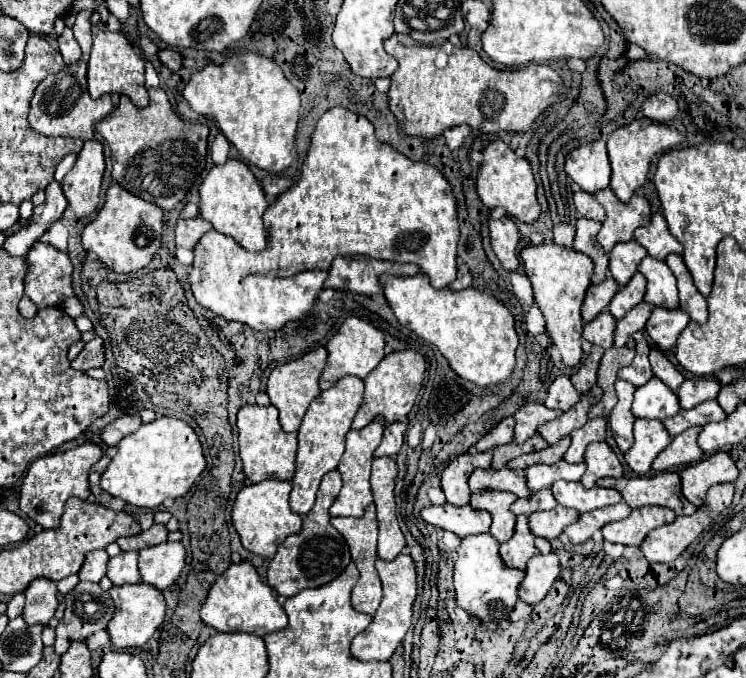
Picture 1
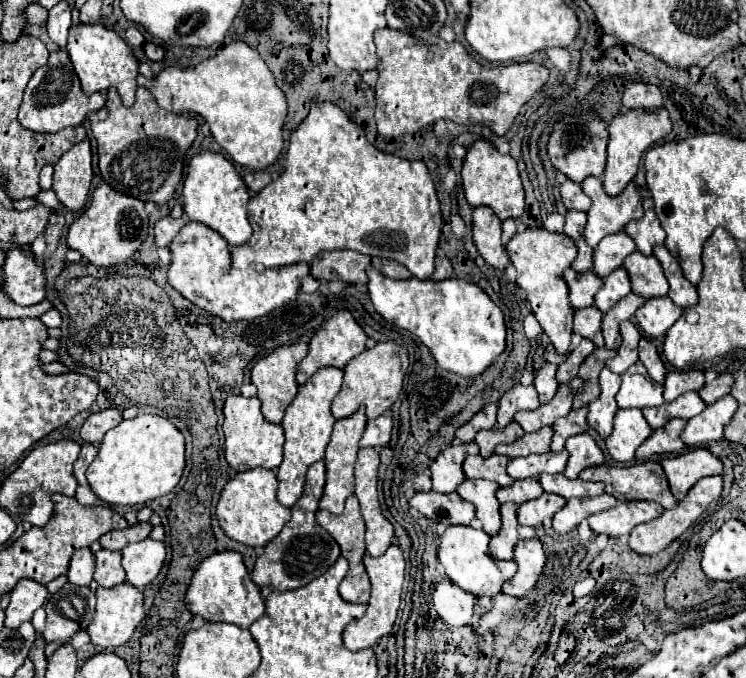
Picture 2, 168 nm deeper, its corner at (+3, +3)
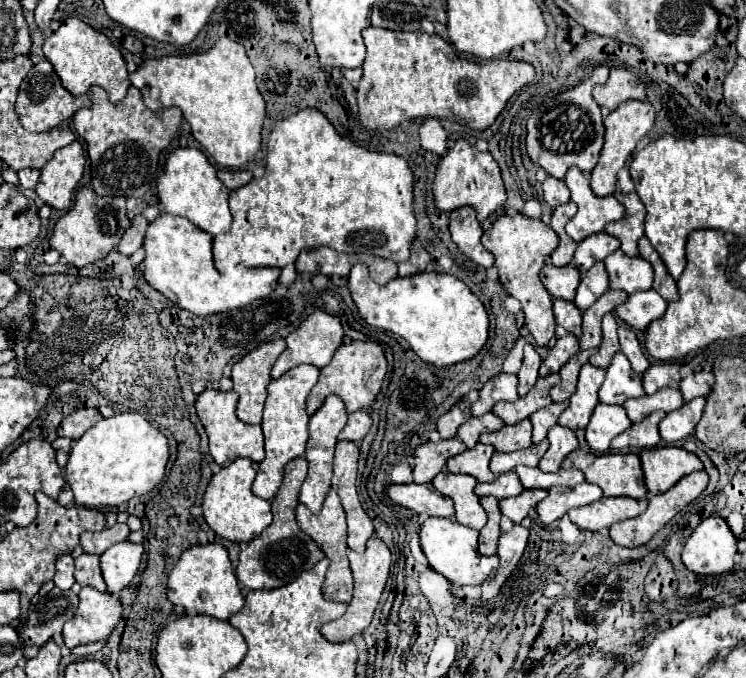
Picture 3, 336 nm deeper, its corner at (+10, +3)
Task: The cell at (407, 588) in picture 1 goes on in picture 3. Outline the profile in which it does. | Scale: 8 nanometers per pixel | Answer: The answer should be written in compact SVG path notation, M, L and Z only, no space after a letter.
M373 536L373 538L369 540L367 550L365 550L363 554L357 554L357 552L349 550L347 556L349 556L349 562L351 562L353 578L355 578L353 600L349 602L349 608L347 608L347 612L345 612L341 618L337 618L337 620L333 620L333 622L329 622L329 624L325 624L325 626L321 628L321 634L323 634L329 642L335 642L335 644L339 644L339 642L349 642L355 634L361 634L361 632L371 624L373 614L375 614L377 604L379 604L379 598L381 598L383 590L385 590L385 582L387 582L387 578L389 578L389 570L391 570L391 550L389 550L387 544L385 544L381 538L377 538L377 536Z

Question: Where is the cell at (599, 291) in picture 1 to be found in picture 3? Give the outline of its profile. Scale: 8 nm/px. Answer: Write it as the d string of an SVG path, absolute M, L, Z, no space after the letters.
M547 264L541 270L541 280L543 280L545 288L549 290L549 294L553 298L573 302L577 286L581 282L581 274L573 264L567 264L567 266L561 266L561 268L557 268L553 264Z

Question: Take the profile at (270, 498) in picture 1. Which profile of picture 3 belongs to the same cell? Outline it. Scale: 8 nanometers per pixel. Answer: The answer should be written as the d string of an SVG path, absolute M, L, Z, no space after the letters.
M239 458L227 468L221 468L217 474L213 474L203 496L203 516L217 536L233 542L251 542L273 522L271 502L255 496L251 490L255 476L255 464L247 458Z

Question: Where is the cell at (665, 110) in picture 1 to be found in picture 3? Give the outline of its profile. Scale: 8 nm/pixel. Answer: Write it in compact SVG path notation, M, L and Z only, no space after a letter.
M611 68L605 86L597 86L595 100L609 110L615 110L625 100L645 100L645 84L625 68Z

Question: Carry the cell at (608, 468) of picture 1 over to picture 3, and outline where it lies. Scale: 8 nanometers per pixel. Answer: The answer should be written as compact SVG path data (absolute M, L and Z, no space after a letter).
M557 426L549 430L549 452L545 452L539 468L545 472L557 472L557 468L561 468L561 462L565 460L565 456L569 456L573 450L579 448L579 440L575 436L575 432L571 428L565 426Z

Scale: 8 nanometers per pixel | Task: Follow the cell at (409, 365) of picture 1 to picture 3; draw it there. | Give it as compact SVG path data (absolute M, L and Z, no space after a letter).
M347 340L335 352L333 360L325 368L321 368L321 382L317 382L317 388L313 390L313 394L309 394L307 412L309 414L317 412L317 408L321 408L325 398L331 394L343 398L343 402L347 404L347 412L369 410L371 404L375 402L377 394L381 392L381 384L383 384L385 376L387 376L387 358L385 358L381 344Z

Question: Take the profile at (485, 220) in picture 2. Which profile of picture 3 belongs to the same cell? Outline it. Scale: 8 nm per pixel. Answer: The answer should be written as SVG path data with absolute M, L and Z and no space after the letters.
M469 206L457 208L449 214L449 230L453 242L459 246L459 250L469 256L473 262L477 262L483 268L491 268L495 264L493 256L483 248L481 236L483 228L477 220L477 212Z

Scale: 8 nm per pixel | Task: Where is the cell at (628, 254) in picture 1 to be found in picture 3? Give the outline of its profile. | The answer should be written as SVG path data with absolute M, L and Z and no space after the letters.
M605 232L593 234L589 238L585 238L579 246L577 252L573 256L573 264L579 268L581 274L585 274L595 262L605 260L609 254L613 254L615 250L619 250L619 240L615 236L609 236Z

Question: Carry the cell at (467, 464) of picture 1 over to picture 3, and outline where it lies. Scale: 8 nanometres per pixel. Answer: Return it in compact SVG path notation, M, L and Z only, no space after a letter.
M459 438L439 440L439 442L425 442L415 448L415 466L413 466L413 480L417 484L429 484L433 478L447 466L447 460L455 454L465 452L467 446Z

